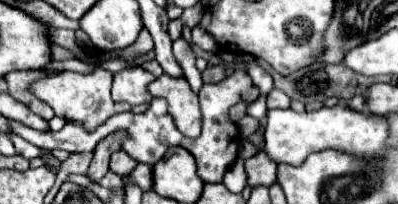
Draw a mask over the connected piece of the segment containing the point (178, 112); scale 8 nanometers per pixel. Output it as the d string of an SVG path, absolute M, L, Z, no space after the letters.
M162 74L150 84L148 90L152 96L162 96L168 100L168 112L184 136L200 136L200 102L186 78L176 80L168 74Z

